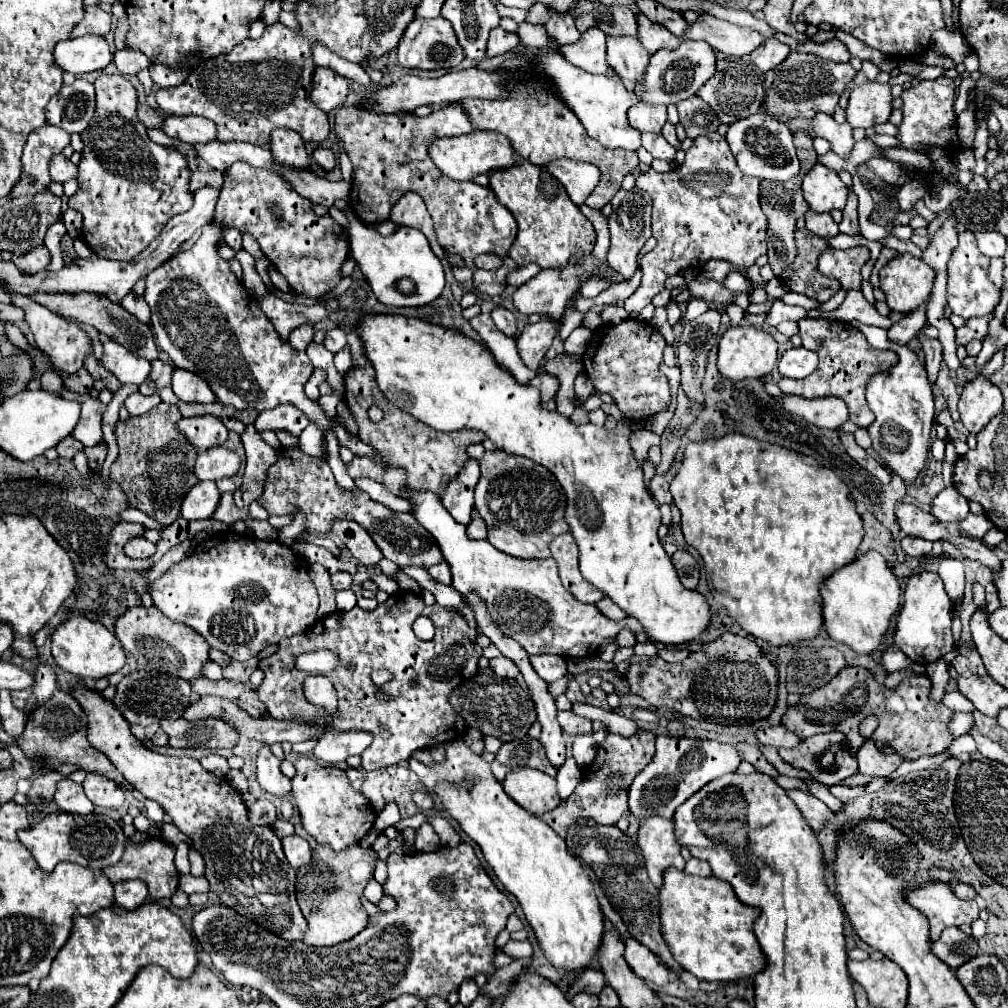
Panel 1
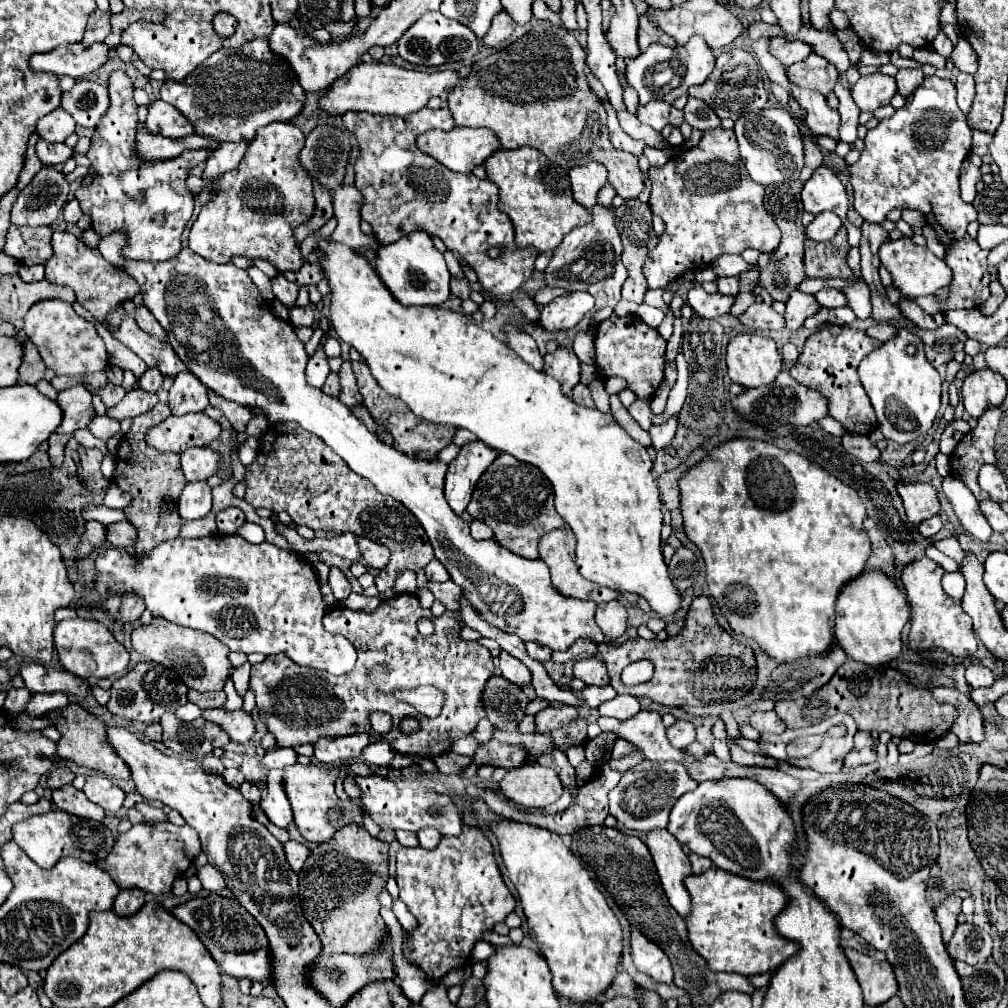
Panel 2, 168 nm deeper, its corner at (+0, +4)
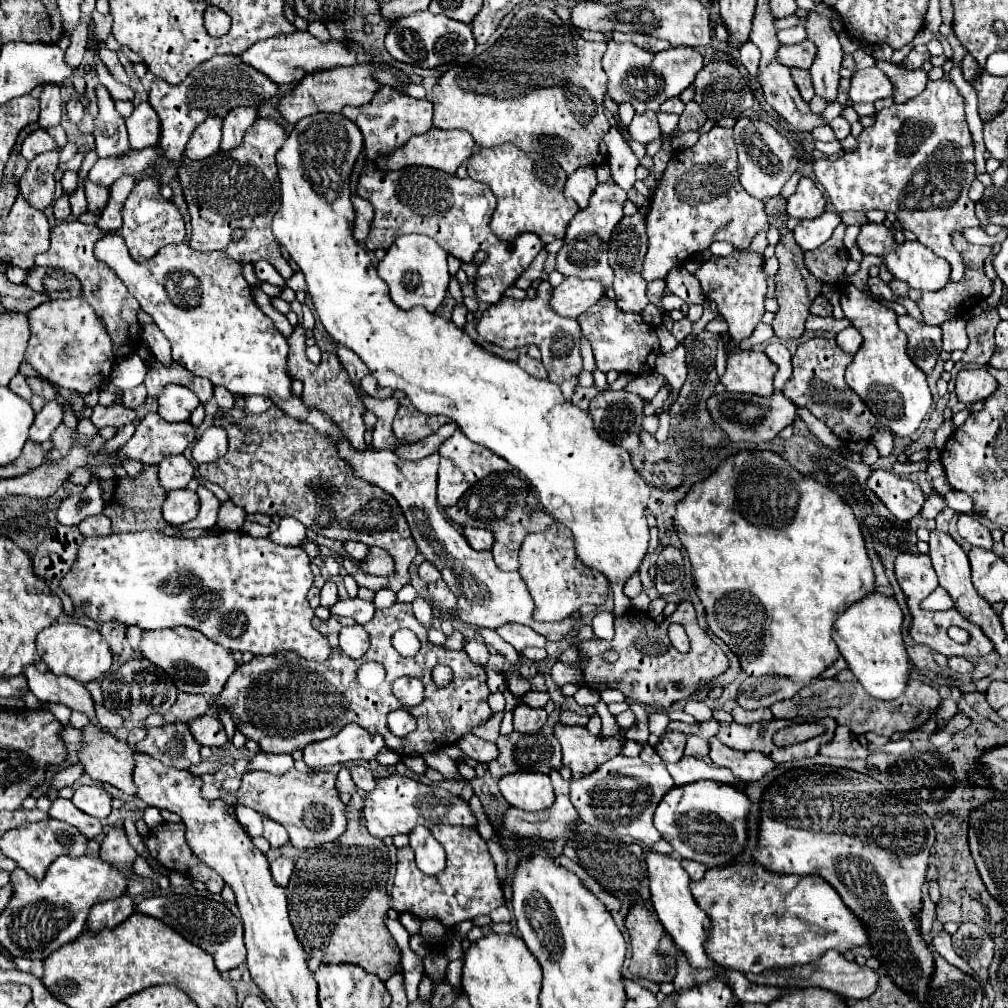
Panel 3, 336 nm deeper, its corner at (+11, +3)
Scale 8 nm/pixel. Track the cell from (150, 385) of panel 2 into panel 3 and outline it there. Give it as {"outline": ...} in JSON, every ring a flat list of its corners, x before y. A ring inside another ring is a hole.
{"outline":[[143,385,141,387,135,387,135,389,125,389,123,395,121,395,121,403,125,407,129,407,129,409,139,407,145,399,147,399,147,391,145,391]]}

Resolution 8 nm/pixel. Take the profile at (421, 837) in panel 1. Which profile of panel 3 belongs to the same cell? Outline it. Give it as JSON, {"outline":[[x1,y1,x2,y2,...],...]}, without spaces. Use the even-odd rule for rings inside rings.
{"outline":[[415,827,411,833,411,849,415,851,417,867,427,875,439,875,445,869,445,851,443,847,433,839,431,831,425,827]]}

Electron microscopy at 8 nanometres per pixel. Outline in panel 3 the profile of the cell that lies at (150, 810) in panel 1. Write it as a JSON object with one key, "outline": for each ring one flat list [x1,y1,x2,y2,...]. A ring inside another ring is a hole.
{"outline":[[148,807,143,814,143,820,149,829,153,829,163,822,160,810,155,807]]}

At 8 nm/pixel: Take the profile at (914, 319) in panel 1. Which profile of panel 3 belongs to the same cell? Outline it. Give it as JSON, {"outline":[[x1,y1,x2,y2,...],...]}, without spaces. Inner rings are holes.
{"outline":[[847,327,839,335,835,335,835,343,845,353,851,353,853,355,859,349,859,345,861,345,861,335,859,335,859,331,855,327]]}

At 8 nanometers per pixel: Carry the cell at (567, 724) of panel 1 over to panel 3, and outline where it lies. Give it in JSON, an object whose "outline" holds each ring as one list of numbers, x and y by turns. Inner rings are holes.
{"outline":[[517,705,513,709,513,729,521,733,537,733,547,721,545,709,533,709,527,705]]}

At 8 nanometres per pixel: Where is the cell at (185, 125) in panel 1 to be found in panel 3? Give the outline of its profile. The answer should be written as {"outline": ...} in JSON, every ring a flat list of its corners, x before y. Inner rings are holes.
{"outline":[[145,101,135,107,135,111,125,119,129,129,129,143,133,149,155,147,159,143,159,117,155,109]]}

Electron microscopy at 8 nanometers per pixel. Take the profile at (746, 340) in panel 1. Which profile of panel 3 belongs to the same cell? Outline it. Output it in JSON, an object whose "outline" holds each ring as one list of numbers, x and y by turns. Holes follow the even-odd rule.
{"outline":[[735,351,727,359,727,371,719,379,727,391,733,393,749,393,769,397,773,389,773,375,777,373,777,365,765,355,757,351]]}

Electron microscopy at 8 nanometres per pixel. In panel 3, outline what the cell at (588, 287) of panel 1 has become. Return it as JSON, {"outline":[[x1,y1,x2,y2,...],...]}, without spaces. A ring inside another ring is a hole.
{"outline":[[565,277,565,281,555,287,551,297,551,307,565,317,579,317,605,295,601,281]]}

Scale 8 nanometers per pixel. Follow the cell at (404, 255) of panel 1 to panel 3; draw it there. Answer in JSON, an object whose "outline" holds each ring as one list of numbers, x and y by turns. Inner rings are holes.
{"outline":[[403,235,399,237,387,251,385,259,377,267,379,277,389,285,391,299,401,309,411,309,423,305,427,311,435,313,435,309,443,303,443,297,449,287,449,271,447,271,447,251,443,251,435,239,427,235]]}

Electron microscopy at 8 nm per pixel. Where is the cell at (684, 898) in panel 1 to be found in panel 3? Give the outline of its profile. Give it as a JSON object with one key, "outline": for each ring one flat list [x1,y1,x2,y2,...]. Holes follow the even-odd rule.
{"outline":[[731,863,731,865,725,865,725,867,709,867,701,881,691,883,691,891,693,891,693,897,699,903,699,907,709,915,709,919,713,923,711,937,705,943,705,951,717,965,721,965,725,969,735,969,735,971,741,971,741,973,749,973,749,971,751,973,761,973,761,971,771,969,771,967,793,967,793,965,813,963,829,949,833,949,837,953,845,953,853,947,863,947,863,945,867,947,869,945,869,933,865,931,865,925,861,925,861,921,845,907,845,903,837,895,837,891,833,891,833,887,829,887,829,883,825,883,825,879,821,879,819,875,805,875,805,877,801,877,801,875,777,875,777,873,769,873,759,863]]}

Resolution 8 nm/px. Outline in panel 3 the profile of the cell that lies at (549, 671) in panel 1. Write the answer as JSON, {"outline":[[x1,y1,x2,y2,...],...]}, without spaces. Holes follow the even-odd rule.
{"outline":[[505,623,505,627,499,627,495,631,517,651,523,651,525,647,545,647,547,643,543,635,537,635,531,627,525,627,521,623]]}

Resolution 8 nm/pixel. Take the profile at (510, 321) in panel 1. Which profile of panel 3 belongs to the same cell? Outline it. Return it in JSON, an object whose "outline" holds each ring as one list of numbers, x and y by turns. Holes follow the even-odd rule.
{"outline":[[525,355,525,357,519,357,519,367,523,369,523,371,527,371,529,375,533,375,533,377,537,377,537,379,547,379,547,371,545,371,545,367,543,367,543,363,541,361,535,361,535,359,531,359,529,355]]}

